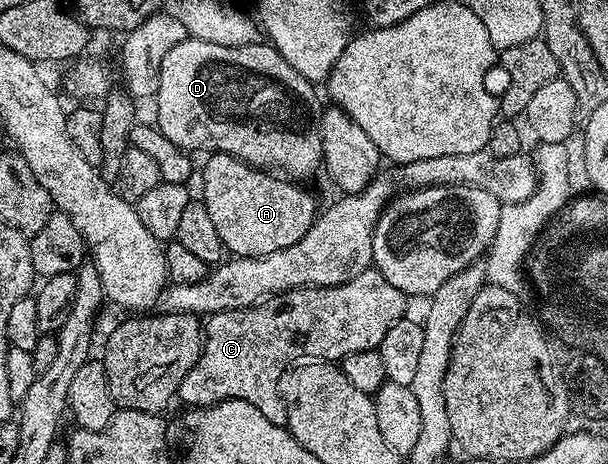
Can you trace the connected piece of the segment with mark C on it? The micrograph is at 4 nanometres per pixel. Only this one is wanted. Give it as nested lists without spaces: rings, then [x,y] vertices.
[[[369,267],[358,272],[352,280],[346,280],[337,286],[294,288],[282,292],[280,296],[271,296],[262,304],[255,304],[251,308],[213,312],[206,317],[203,349],[193,370],[185,374],[177,393],[178,399],[183,399],[188,409],[208,408],[210,404],[220,404],[223,400],[244,400],[257,406],[257,410],[261,410],[269,422],[286,425],[287,411],[279,396],[279,380],[289,366],[304,358],[315,362],[339,362],[357,350],[378,348],[389,326],[404,319],[406,312],[403,311],[407,304],[408,297],[397,290],[397,286],[388,282],[374,267]]]

